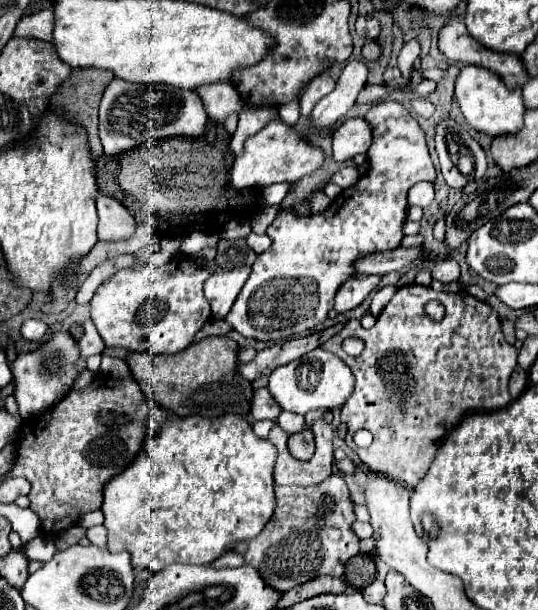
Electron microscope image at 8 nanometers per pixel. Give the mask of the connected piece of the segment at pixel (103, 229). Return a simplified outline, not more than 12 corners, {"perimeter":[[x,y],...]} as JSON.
{"perimeter":[[97,195],[99,241],[133,237],[137,223],[119,201]]}

